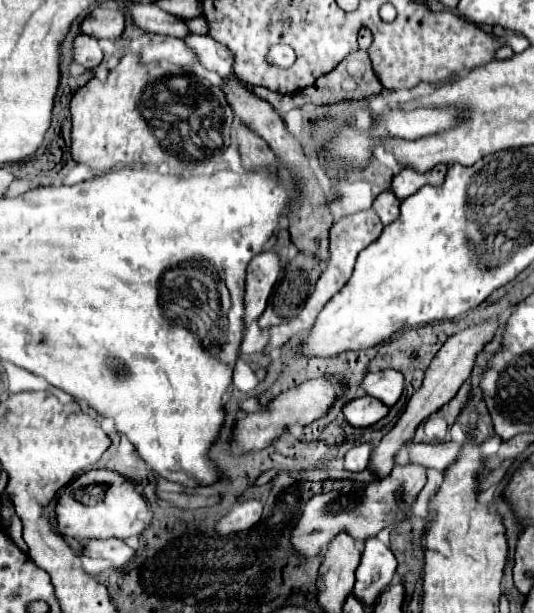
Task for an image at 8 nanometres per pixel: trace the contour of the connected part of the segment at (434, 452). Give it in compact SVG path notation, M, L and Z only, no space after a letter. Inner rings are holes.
M444 441L444 443L408 443L408 457L412 463L422 465L422 467L434 467L440 473L450 467L460 451L460 443L454 441Z

